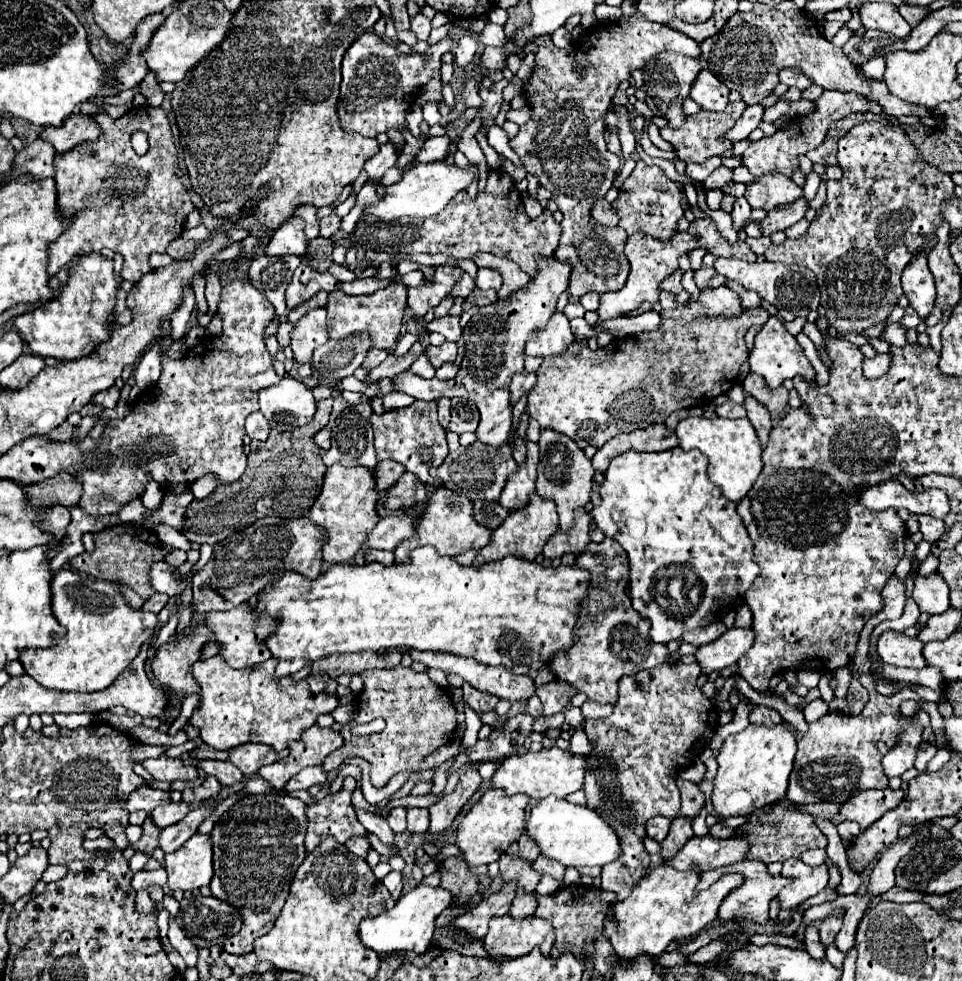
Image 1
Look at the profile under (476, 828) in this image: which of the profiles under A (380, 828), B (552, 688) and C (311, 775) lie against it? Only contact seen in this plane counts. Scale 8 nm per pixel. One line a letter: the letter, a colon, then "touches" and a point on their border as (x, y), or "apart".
A: apart
B: apart
C: apart

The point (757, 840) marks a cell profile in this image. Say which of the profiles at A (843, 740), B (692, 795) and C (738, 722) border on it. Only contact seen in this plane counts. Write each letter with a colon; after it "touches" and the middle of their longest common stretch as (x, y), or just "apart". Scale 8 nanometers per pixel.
A: touches (790, 800)
B: apart
C: apart

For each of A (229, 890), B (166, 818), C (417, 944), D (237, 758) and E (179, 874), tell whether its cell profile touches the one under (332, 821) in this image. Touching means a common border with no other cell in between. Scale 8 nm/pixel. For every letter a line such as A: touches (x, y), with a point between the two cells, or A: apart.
A: touches (305, 831)
B: apart
C: apart
D: apart
E: apart

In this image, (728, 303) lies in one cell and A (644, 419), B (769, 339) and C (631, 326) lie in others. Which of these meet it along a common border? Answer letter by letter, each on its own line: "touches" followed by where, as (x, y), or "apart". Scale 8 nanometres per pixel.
A: touches (704, 317)
B: apart
C: touches (660, 314)

